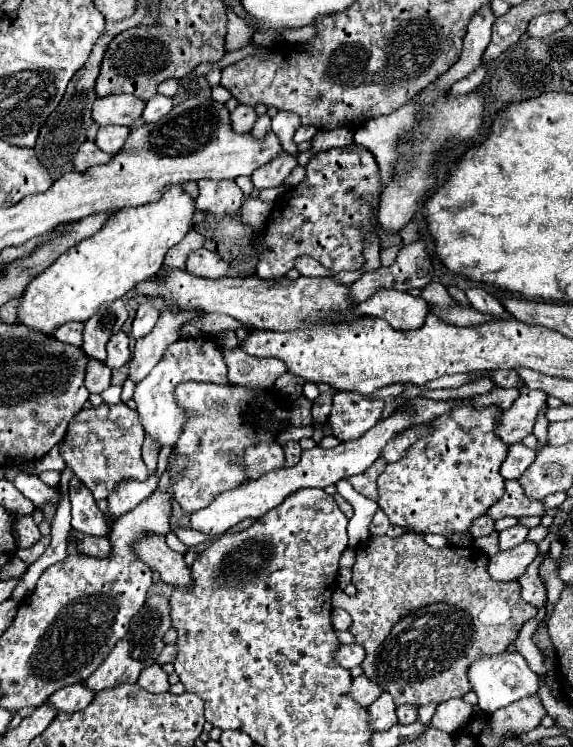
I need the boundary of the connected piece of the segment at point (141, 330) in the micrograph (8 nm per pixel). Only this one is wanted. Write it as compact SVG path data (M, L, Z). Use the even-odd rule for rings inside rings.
M147 297L147 299L139 305L139 309L137 309L131 337L133 337L133 339L141 339L143 335L147 335L147 331L151 331L151 327L155 327L157 317L159 317L159 309L153 305L153 299Z

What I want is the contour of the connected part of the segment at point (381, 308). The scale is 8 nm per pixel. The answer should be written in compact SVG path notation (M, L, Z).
M377 291L371 299L355 307L357 315L379 317L397 331L413 331L423 327L429 305L421 297L401 291Z

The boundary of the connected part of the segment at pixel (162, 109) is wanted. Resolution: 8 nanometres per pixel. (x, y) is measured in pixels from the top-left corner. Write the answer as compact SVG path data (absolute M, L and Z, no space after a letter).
M155 95L147 101L147 107L143 111L143 121L145 125L159 121L163 115L167 115L171 111L171 99L163 97L163 95Z

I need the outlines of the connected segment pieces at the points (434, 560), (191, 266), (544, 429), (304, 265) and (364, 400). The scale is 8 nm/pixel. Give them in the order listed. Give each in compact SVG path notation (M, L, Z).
M405 533L397 539L387 537L387 535L371 535L365 543L361 543L357 547L357 561L351 567L353 569L353 585L357 587L357 595L348 596L343 590L337 589L332 595L332 607L342 607L345 611L349 611L349 615L353 617L353 625L351 625L351 633L355 637L355 643L363 643L365 651L367 651L367 659L365 663L361 663L365 675L371 675L371 679L375 679L377 683L383 683L385 691L391 691L393 699L397 705L403 703L415 703L419 707L435 701L435 703L443 703L451 697L463 697L465 693L471 691L471 683L467 677L469 665L475 663L481 657L489 657L489 655L497 655L501 651L507 649L507 645L517 637L517 633L521 631L523 623L529 621L531 617L537 615L537 607L529 605L527 601L521 599L521 587L517 581L511 583L495 583L489 575L487 575L487 555L481 549L475 547L443 547L443 549L433 549L429 547L421 535L411 535Z
M201 247L187 257L187 267L191 275L205 277L205 279L219 279L225 277L229 271L229 263L223 261L217 253Z
M545 405L542 410L539 412L536 423L533 428L533 434L537 437L539 441L539 445L536 449L538 451L541 447L545 446L548 443L547 435L548 435L548 425L549 422L545 417L545 412L547 410L547 405Z
M299 259L299 263L295 263L295 269L307 277L331 277L333 275L331 269L315 263L315 259Z
M337 391L333 397L331 415L327 419L333 437L339 441L351 441L365 435L375 427L383 415L385 401L371 399L355 391Z

